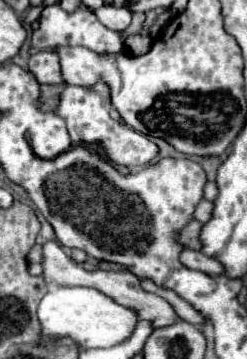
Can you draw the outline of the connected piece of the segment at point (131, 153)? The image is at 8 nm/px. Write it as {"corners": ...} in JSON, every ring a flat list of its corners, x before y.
{"corners":[[98,82,88,88,66,86,60,96,60,106,56,108,56,114,64,118,72,144,100,144,106,152,106,158,114,164,122,164,122,166,148,164,158,152,156,144,152,144,144,134,132,130,130,126,112,120,108,110,110,110,110,90,106,84]]}

